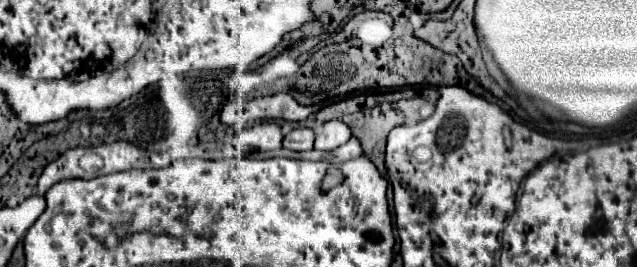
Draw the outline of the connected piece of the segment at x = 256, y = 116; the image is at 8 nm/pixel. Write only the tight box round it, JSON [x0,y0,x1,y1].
[220,94,316,130]

